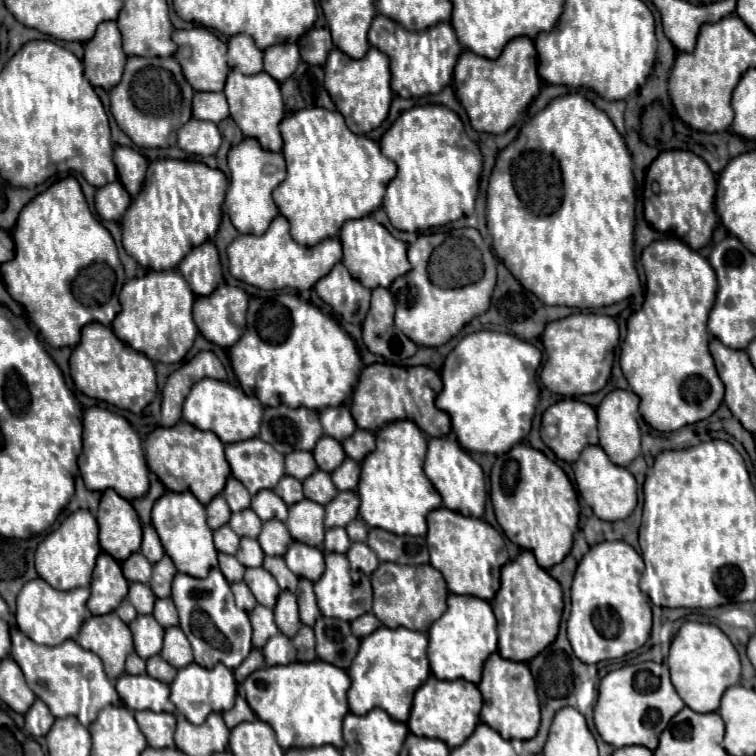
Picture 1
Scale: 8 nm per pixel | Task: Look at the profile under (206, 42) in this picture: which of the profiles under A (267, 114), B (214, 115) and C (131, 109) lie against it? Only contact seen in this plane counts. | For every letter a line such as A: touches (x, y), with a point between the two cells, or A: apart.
A: touches (225, 80)
B: touches (208, 91)
C: touches (183, 74)

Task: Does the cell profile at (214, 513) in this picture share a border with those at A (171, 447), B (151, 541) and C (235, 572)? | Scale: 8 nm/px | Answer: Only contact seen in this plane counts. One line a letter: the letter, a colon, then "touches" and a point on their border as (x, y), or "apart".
A: touches (212, 498)
B: apart
C: apart

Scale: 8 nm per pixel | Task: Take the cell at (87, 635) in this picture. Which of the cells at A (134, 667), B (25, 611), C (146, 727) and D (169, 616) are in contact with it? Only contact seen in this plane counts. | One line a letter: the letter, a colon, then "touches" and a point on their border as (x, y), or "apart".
A: touches (126, 658)
B: touches (81, 625)
C: apart
D: apart

